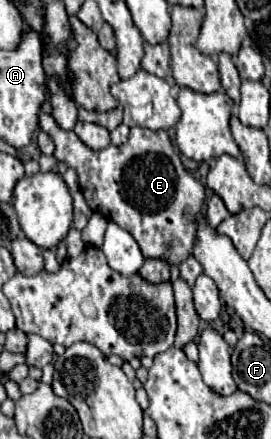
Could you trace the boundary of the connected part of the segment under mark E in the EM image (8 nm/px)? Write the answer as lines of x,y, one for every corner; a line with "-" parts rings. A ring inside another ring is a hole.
50,121
50,137
56,145
54,157
58,161
64,161
72,169
76,169
78,179
80,179
80,189
84,193
88,207
92,211
104,213
110,221
126,229
140,245
140,251
146,259
166,259
166,263
170,265
180,265
194,253
196,229
198,229
196,219
206,201
206,193
204,193
204,185
196,181
192,175
188,175
188,171
184,169
180,161
180,153
172,147
166,131
150,131
142,127
132,127
128,135
128,143
120,147
108,145
106,149
100,149
98,153
88,149
76,137
74,131
60,129
56,121

